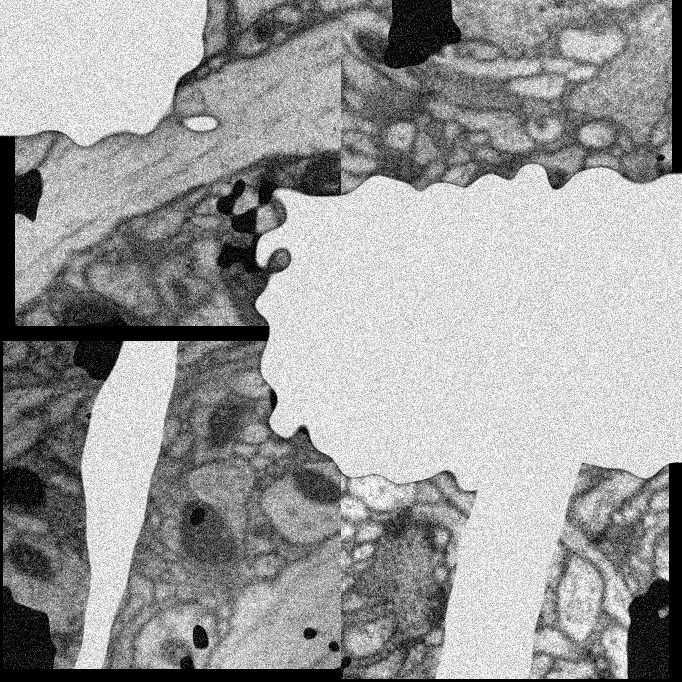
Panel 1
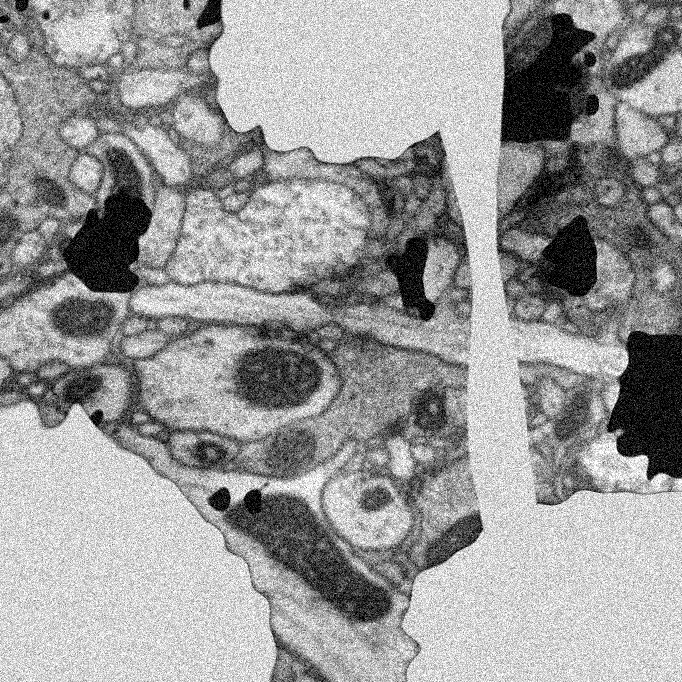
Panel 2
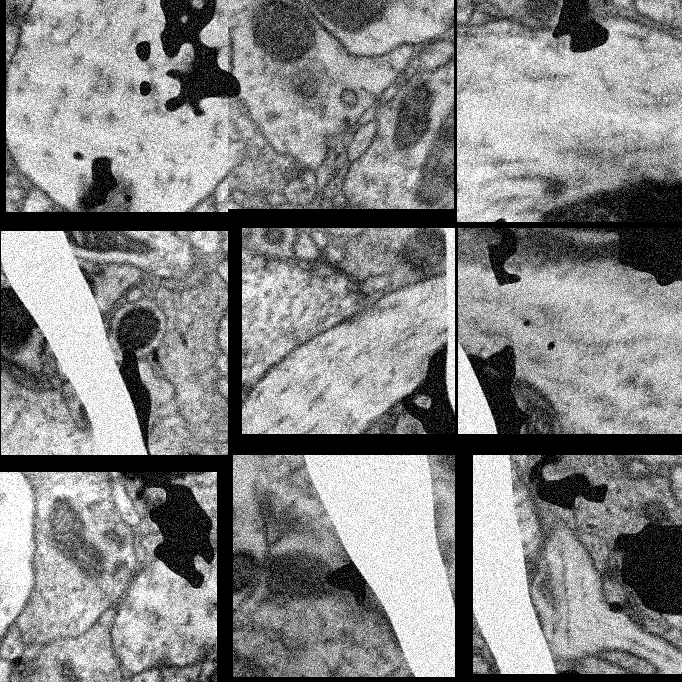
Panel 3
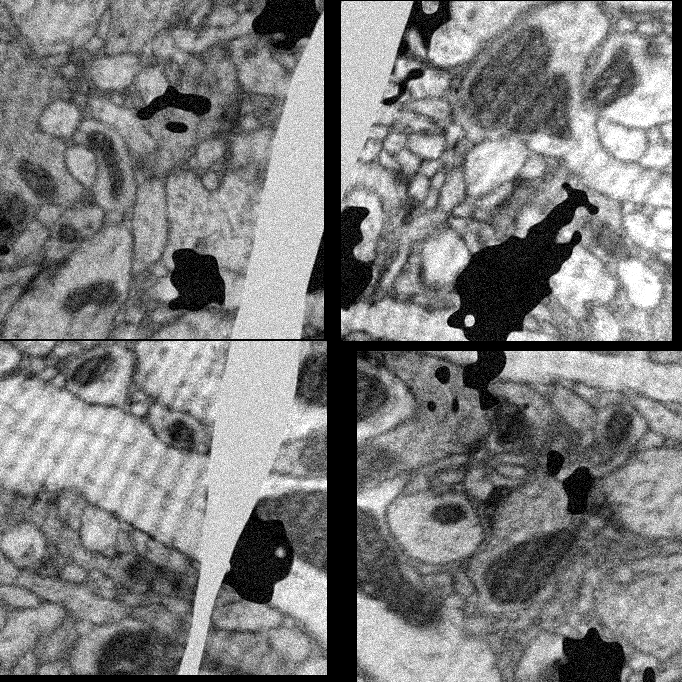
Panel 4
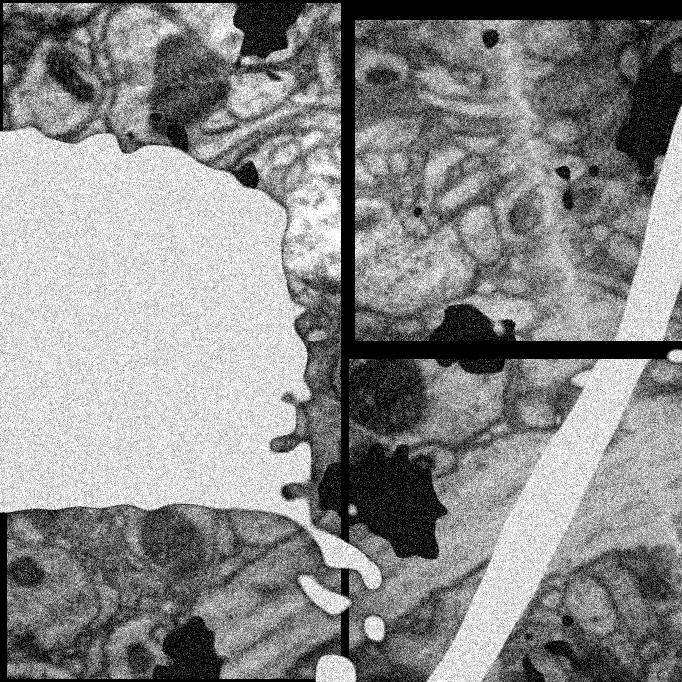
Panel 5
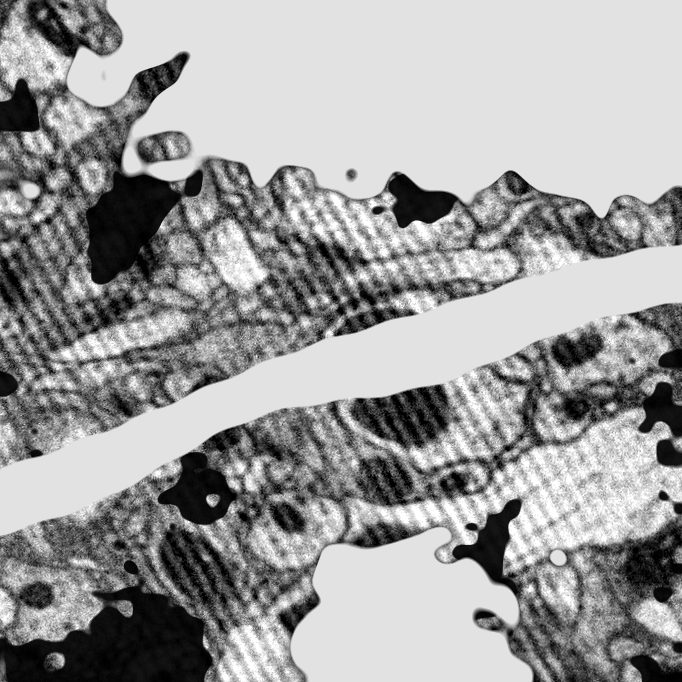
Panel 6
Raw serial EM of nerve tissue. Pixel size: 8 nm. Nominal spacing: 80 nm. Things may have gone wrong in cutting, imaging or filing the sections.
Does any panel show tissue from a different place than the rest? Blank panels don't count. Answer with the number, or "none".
3

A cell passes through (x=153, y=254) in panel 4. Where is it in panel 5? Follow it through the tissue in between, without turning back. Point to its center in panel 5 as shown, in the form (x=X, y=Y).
(x=481, y=237)

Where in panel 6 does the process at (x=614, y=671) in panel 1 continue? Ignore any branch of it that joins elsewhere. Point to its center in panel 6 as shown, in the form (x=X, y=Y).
(x=227, y=242)

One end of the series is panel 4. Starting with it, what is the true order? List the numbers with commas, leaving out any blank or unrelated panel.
4, 2, 6, 5, 1

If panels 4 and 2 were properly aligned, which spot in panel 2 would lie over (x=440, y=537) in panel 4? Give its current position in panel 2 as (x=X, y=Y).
(x=372, y=523)

